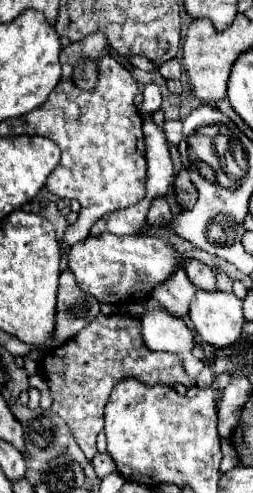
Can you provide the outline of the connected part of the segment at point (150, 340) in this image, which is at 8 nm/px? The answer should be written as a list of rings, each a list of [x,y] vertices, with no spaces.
[[[147,298],[143,304],[145,304],[145,314],[141,316],[141,324],[143,324],[145,344],[153,350],[163,350],[163,352],[175,354],[181,360],[187,378],[195,386],[203,366],[191,354],[193,330],[181,318],[169,316],[169,312],[159,308],[153,298]]]

